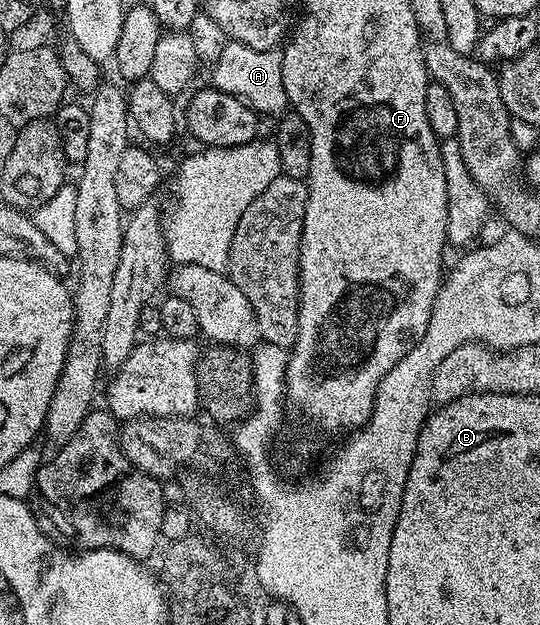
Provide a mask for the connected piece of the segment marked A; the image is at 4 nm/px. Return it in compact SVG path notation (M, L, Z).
M228 41L225 42L222 53L216 58L211 71L210 83L213 88L232 94L261 116L279 117L289 110L286 85L282 85L282 54L279 50L250 49L241 43Z

